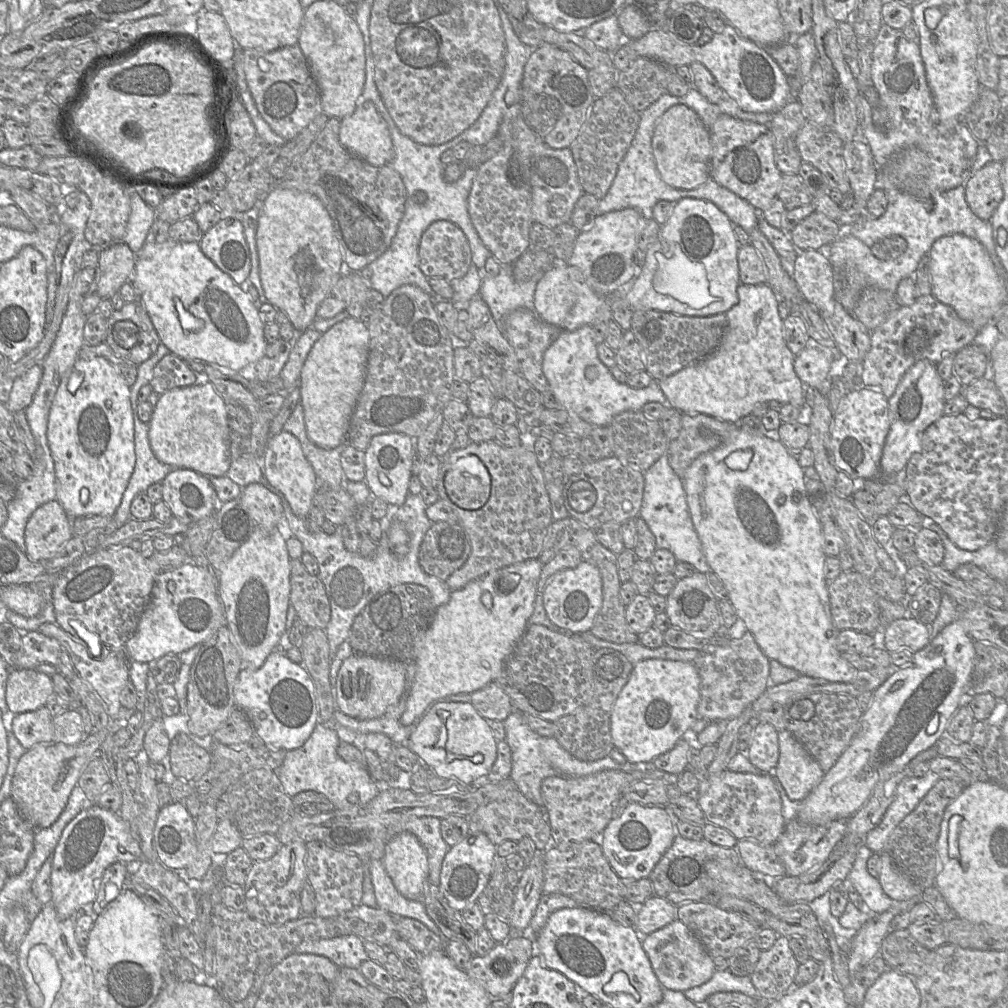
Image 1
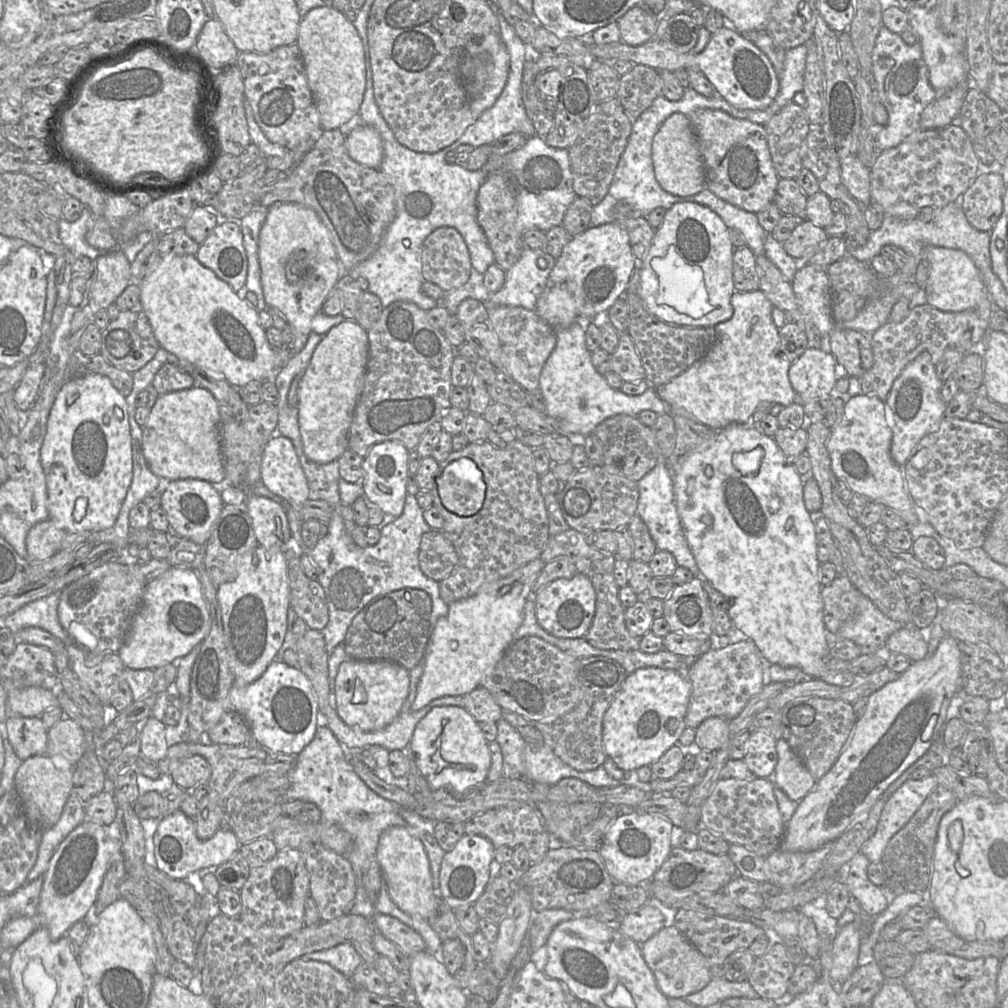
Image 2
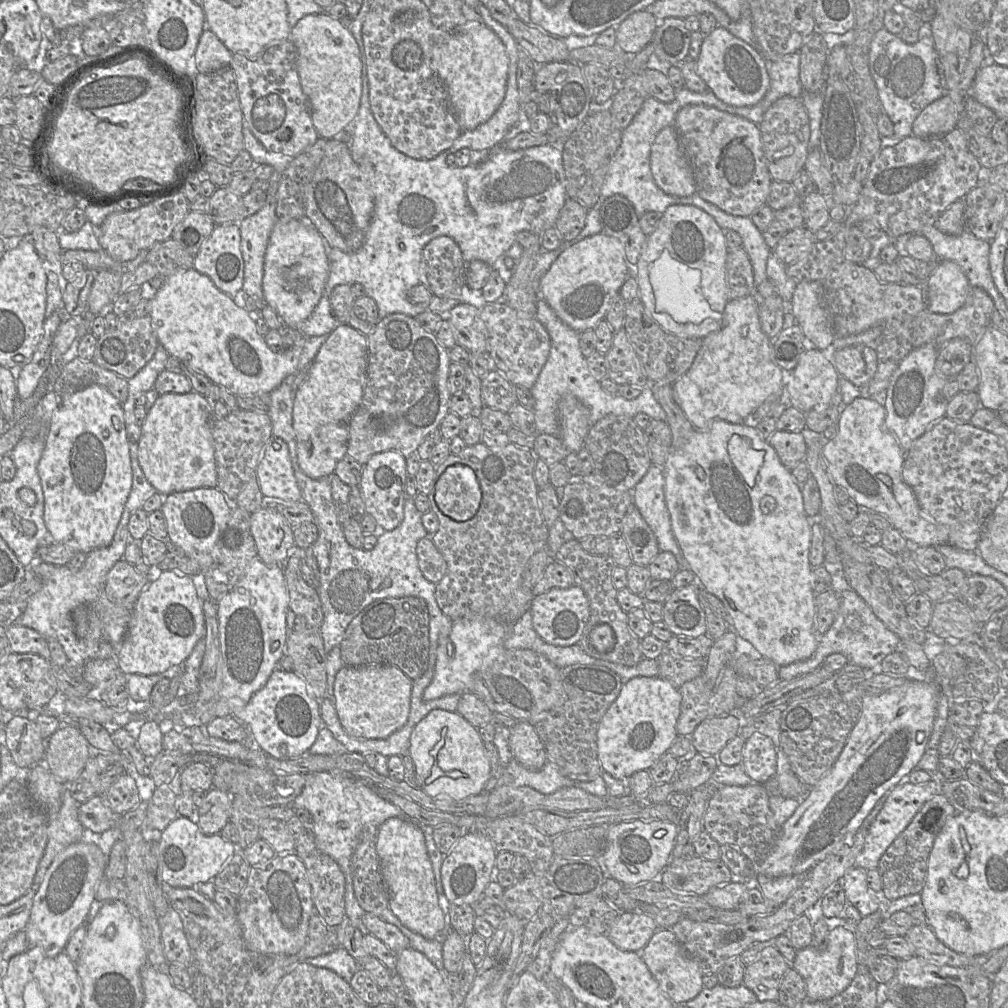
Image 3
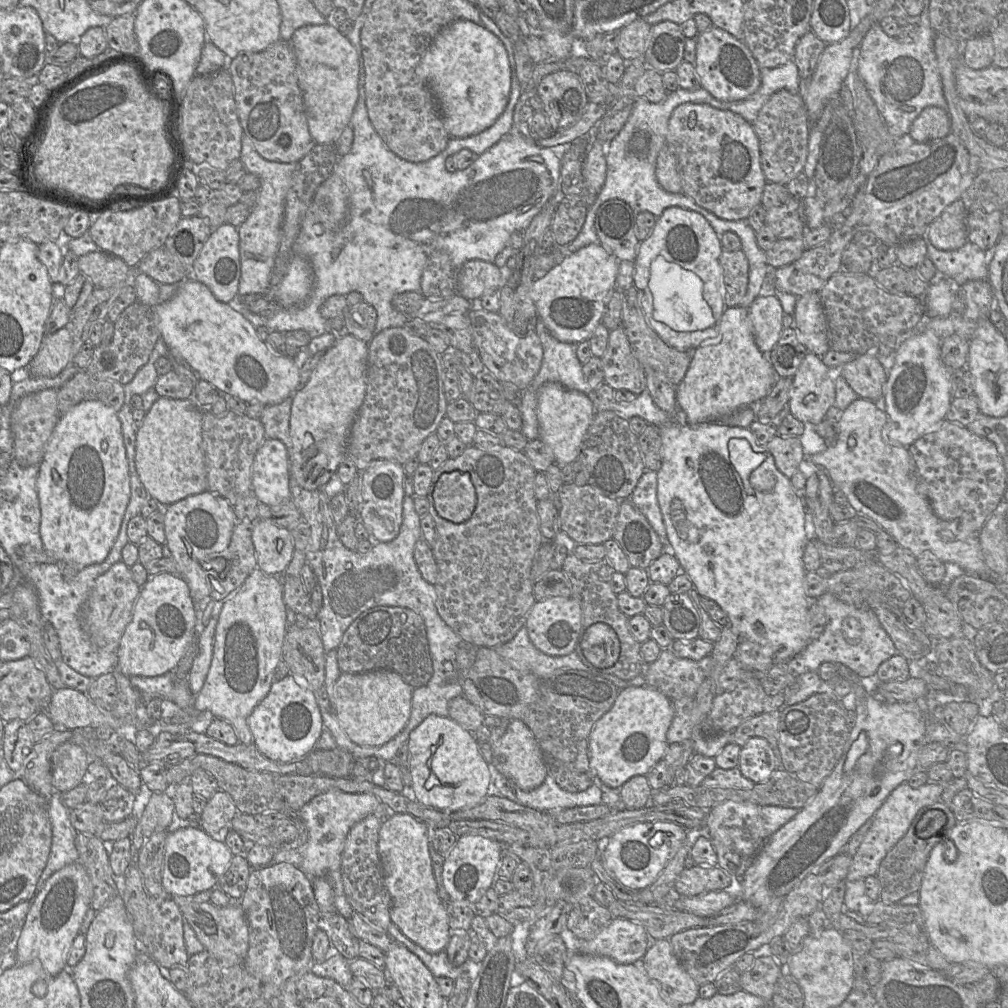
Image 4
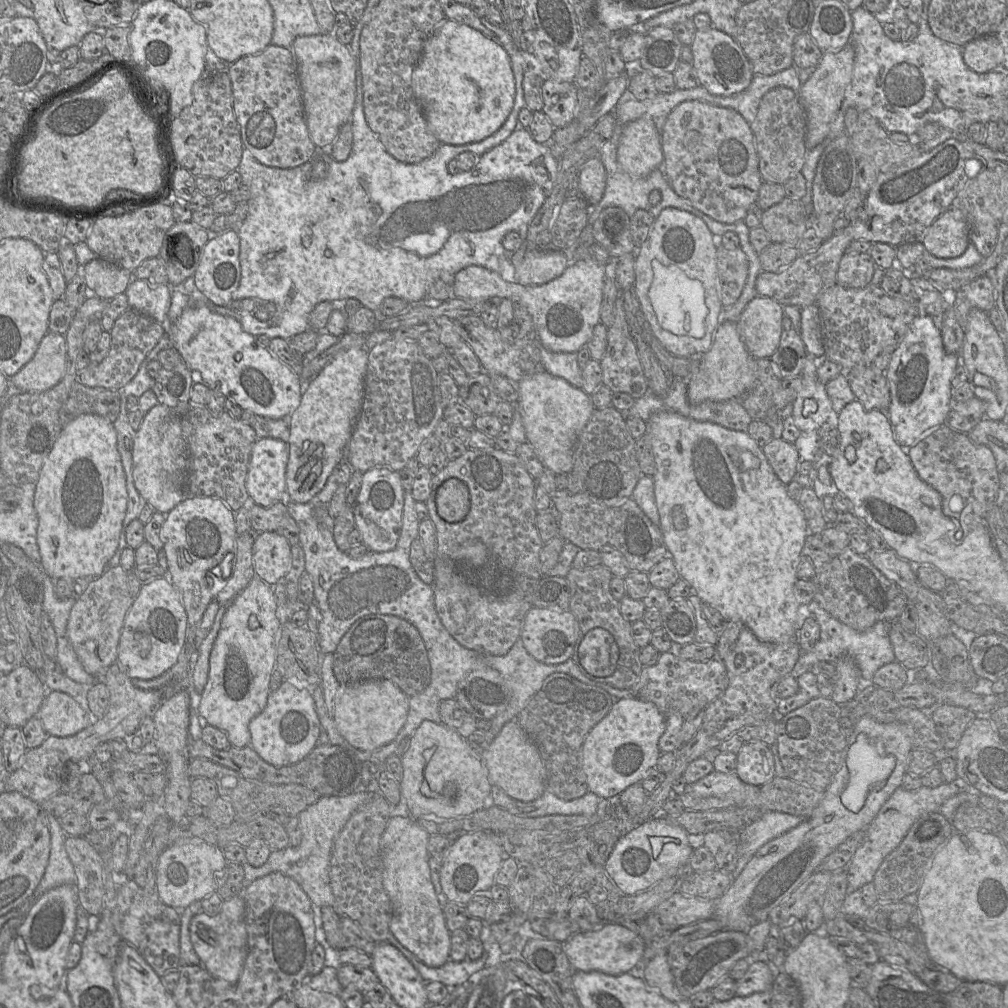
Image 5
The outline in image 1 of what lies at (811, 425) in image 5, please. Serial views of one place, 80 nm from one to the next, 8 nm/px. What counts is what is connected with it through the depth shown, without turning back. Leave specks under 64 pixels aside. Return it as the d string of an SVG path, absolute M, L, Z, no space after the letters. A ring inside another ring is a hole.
M804 348L794 358L794 370L805 385L826 395L831 388L830 370L834 364L819 348Z

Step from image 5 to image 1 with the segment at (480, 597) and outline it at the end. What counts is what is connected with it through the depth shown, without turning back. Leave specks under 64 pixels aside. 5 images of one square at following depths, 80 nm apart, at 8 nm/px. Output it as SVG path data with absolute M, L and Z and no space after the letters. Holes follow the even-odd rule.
M494 439L471 441L463 449L449 451L449 463L453 463L455 457L469 455L477 456L486 466L491 476L491 493L487 503L478 510L461 509L450 500L444 500L464 528L471 544L467 561L445 581L452 592L495 570L538 558L548 527L554 521L542 465L534 450L523 445L501 446Z

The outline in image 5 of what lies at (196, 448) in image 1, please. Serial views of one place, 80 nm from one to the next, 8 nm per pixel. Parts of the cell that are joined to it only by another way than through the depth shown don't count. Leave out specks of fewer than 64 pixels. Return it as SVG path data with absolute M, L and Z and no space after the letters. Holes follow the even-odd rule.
M158 403L144 416L136 431L133 454L132 476L134 485L156 512L167 514L186 499L189 451L183 438L180 418L172 408Z

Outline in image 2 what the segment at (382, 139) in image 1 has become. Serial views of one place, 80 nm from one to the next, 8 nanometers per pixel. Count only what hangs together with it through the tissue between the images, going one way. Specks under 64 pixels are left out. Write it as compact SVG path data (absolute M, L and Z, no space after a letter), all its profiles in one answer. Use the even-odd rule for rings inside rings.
M359 124L345 139L347 152L355 162L379 169L384 157L383 141L373 127Z

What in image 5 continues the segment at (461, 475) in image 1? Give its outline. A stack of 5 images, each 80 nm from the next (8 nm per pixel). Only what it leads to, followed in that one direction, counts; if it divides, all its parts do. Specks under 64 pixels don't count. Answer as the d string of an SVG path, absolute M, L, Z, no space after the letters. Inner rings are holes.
M457 478L444 481L436 492L437 513L449 523L464 520L470 511L470 506L468 487Z

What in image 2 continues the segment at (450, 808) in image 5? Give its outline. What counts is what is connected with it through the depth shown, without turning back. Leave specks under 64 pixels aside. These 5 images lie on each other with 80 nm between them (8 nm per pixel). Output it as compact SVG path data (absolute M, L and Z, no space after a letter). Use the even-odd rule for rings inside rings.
M461 706L434 707L416 726L410 742L416 765L433 789L451 787L463 793L487 782L491 755L480 724Z

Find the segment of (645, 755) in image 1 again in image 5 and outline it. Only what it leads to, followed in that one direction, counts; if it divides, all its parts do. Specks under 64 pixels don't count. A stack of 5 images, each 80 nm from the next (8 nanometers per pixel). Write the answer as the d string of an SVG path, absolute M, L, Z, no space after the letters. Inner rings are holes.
M636 697L617 700L608 714L590 730L582 746L582 768L589 791L600 798L610 799L620 795L630 785L641 782L647 771L655 768L661 755L658 741L665 727L666 717L654 703L643 701Z

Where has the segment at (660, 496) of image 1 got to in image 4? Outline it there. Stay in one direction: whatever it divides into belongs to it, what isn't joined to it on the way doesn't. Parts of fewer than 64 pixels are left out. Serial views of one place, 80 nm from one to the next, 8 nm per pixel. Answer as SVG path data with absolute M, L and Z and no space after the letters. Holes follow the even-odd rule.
M646 470L637 482L629 500L647 518L658 534L664 546L664 552L674 554L674 549L667 537L666 527L657 499L657 485L657 471Z

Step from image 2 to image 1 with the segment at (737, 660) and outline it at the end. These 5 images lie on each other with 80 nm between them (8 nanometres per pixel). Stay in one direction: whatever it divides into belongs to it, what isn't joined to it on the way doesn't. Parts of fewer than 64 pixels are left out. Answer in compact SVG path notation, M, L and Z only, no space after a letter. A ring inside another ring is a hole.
M750 631L739 639L715 637L715 641L699 650L693 663L700 676L698 718L727 722L750 707L770 684L769 658L759 648Z

